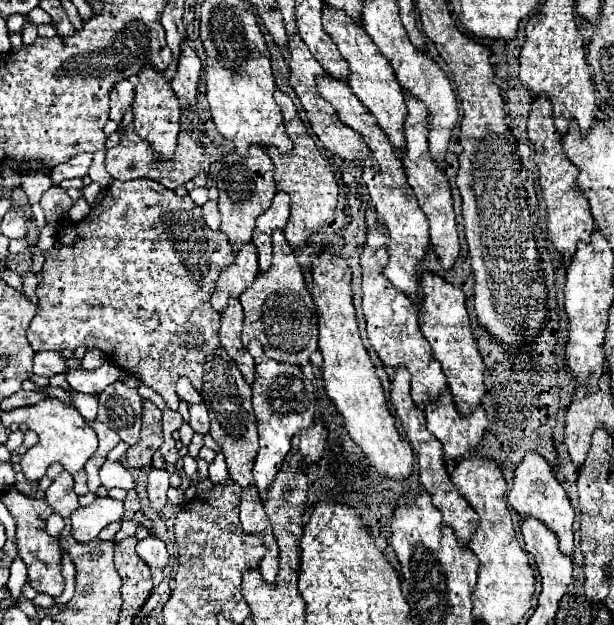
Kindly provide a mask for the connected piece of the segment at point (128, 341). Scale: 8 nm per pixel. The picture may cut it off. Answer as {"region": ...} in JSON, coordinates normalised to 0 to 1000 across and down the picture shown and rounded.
{"region":[[[186,288],[182,298],[169,307],[169,317],[147,342],[127,358],[111,352],[111,336],[117,330],[114,314],[104,301],[85,298],[72,307],[65,330],[75,342],[78,358],[88,352],[88,394],[72,406],[72,445],[59,461],[65,496],[52,509],[46,525],[46,547],[55,563],[68,560],[121,560],[127,554],[160,557],[176,566],[176,576],[186,576],[192,589],[228,605],[238,618],[257,627],[277,656],[290,656],[290,634],[283,627],[287,608],[306,602],[316,621],[326,627],[336,646],[352,643],[352,710],[362,714],[368,730],[375,765],[394,778],[391,800],[391,838],[404,854],[423,858],[433,874],[433,890],[423,899],[423,918],[430,931],[446,934],[453,922],[453,870],[443,858],[443,845],[430,816],[430,806],[420,794],[410,749],[414,733],[423,717],[417,669],[407,643],[407,618],[397,611],[388,586],[368,570],[355,547],[358,502],[345,493],[342,477],[352,461],[358,435],[378,422],[378,397],[371,381],[362,371],[345,371],[326,339],[326,330],[316,330],[309,314],[290,314],[283,304],[267,301],[248,288]]]}

